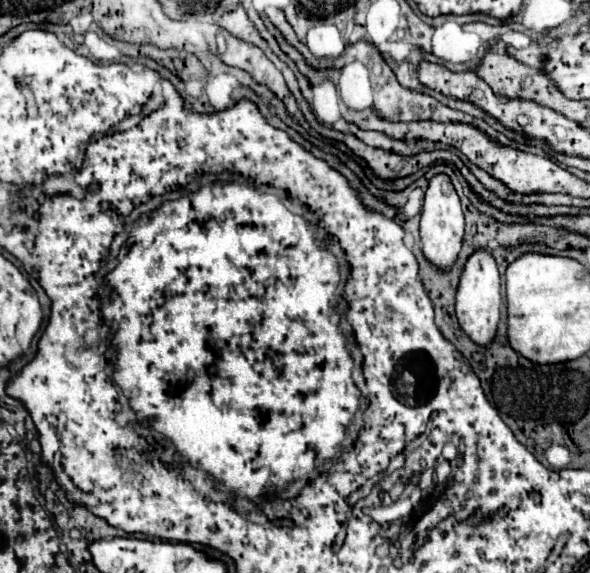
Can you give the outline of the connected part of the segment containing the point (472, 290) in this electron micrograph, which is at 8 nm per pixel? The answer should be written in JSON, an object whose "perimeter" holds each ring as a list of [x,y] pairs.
{"perimeter":[[[486,248],[474,250],[460,274],[458,292],[456,292],[456,316],[462,330],[476,342],[476,344],[490,344],[496,334],[496,324],[500,320],[500,276],[496,268],[494,256]]]}

